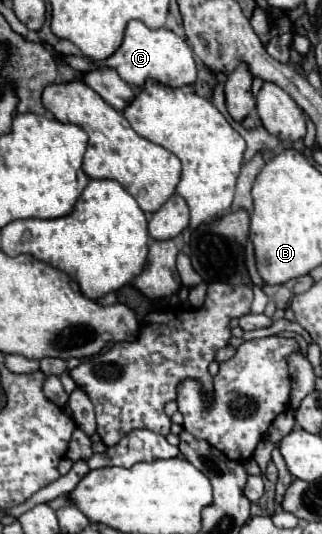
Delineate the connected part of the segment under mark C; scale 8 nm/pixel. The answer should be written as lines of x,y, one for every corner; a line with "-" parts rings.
140,21
128,23
122,45
118,47
118,51
112,57
104,59
102,63
86,59
86,57
74,57
74,55
64,57
62,63
70,65
72,69
76,69
80,73
88,73
98,67
110,67
132,87
142,87
148,79
154,79
168,87
184,87
184,85
192,85
196,81
196,63
194,63
194,53
192,53
192,47
188,45
188,41
166,29
148,29

